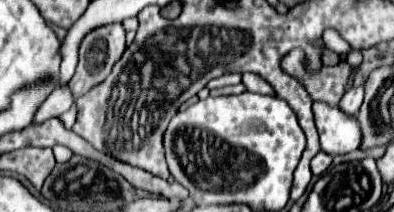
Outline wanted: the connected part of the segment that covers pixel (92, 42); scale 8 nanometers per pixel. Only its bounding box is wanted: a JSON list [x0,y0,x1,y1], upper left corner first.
[69,23,125,97]

